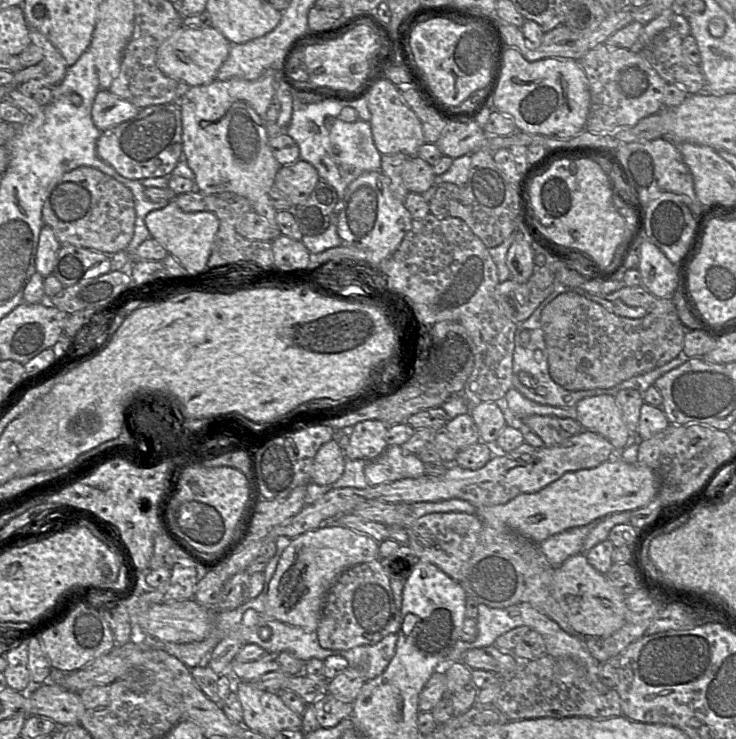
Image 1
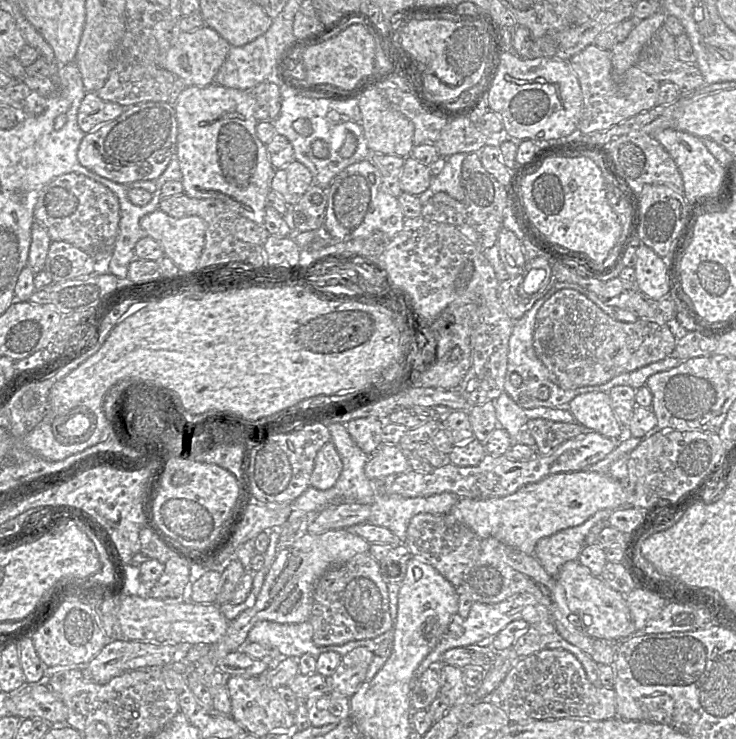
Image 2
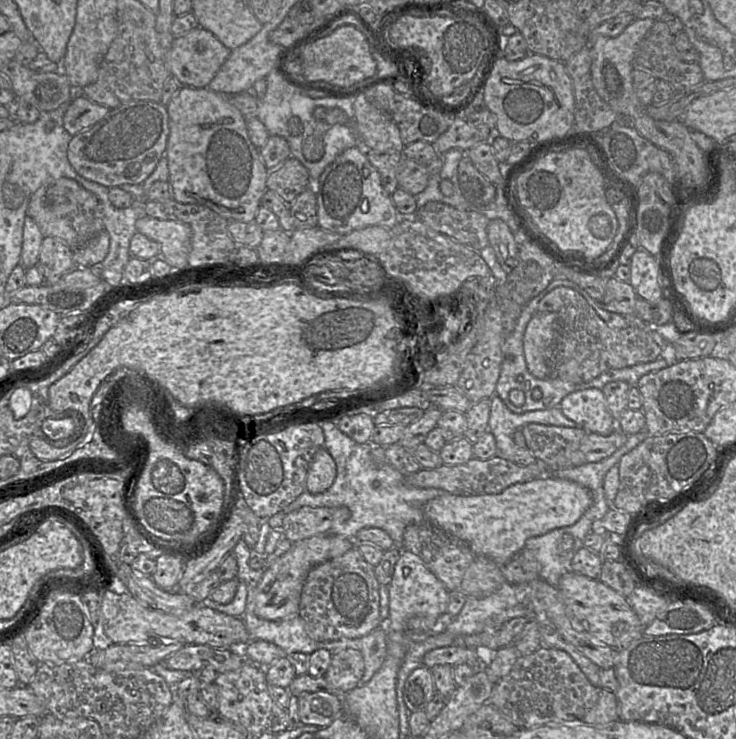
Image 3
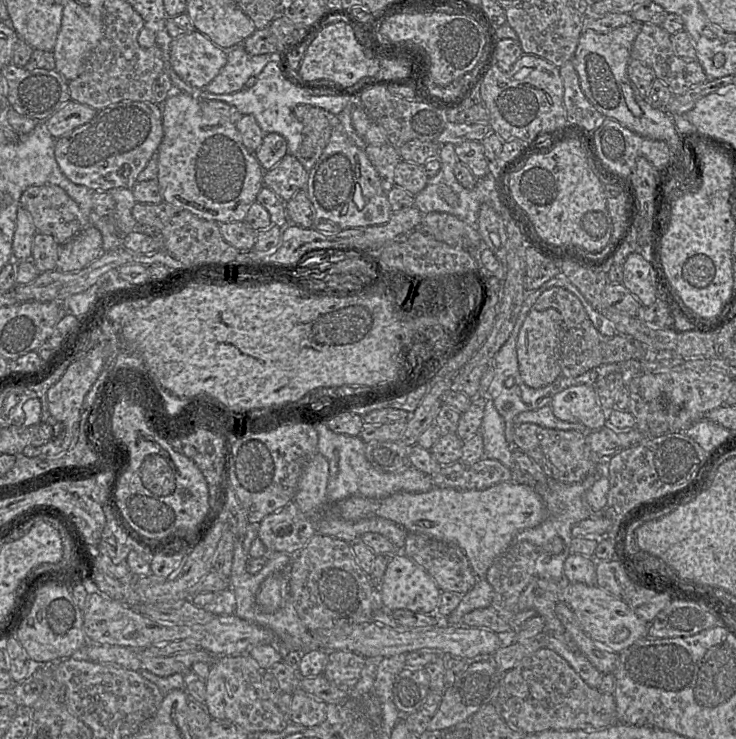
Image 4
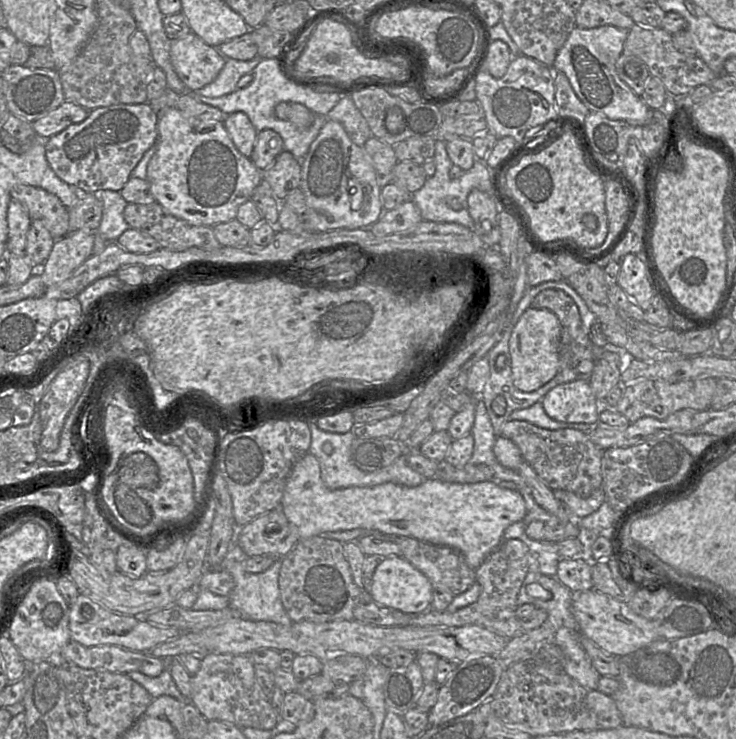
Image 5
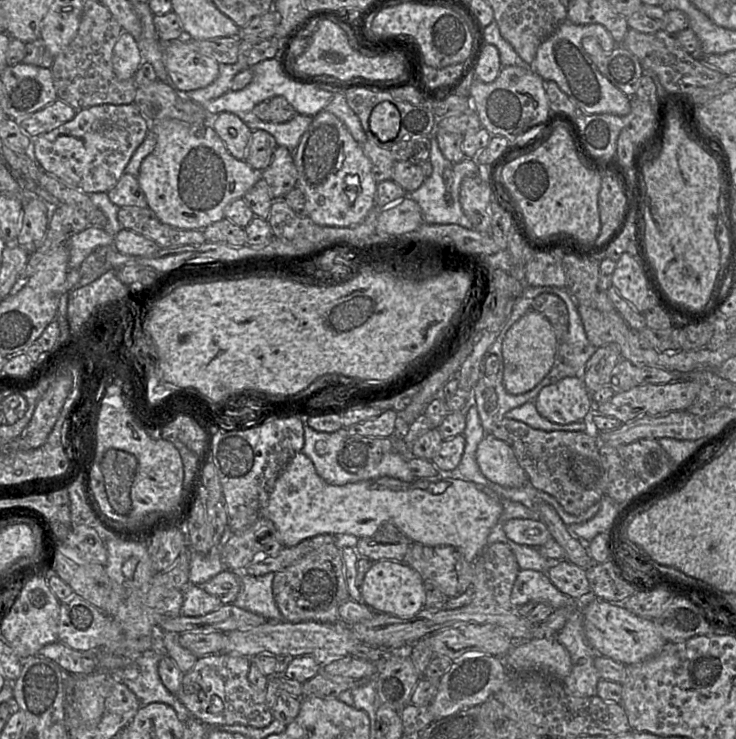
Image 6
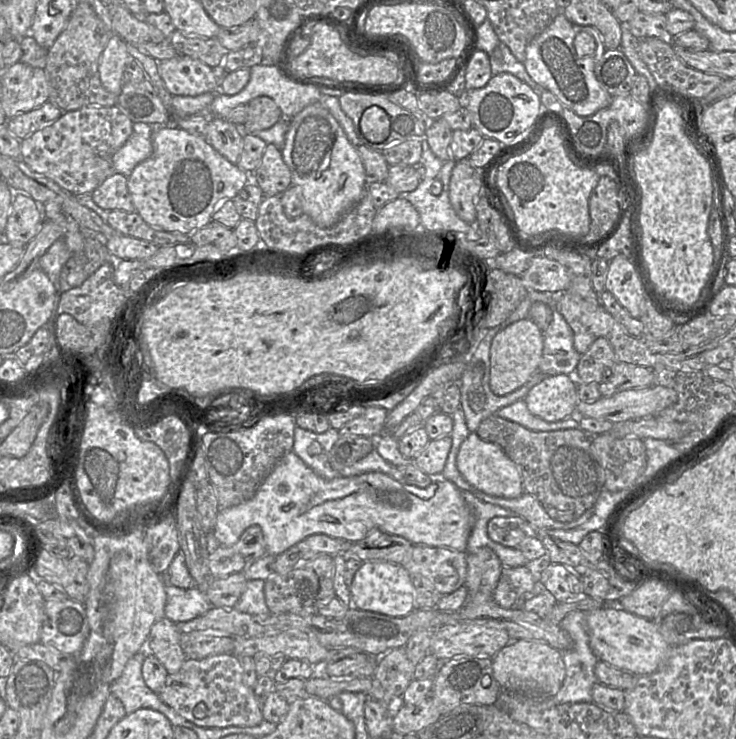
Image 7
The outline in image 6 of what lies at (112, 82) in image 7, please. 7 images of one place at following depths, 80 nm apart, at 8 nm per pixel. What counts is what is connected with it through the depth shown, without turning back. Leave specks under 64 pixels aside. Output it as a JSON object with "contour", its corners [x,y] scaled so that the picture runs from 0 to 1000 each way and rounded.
{"contour":[[[167,43],[154,66],[154,95],[163,108],[179,106],[194,80],[188,57],[182,50]]]}

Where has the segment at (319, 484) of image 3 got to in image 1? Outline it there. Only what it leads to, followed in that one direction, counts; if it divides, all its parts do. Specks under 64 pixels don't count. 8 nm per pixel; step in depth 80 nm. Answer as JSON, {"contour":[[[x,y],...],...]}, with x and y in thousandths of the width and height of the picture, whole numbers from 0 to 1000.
{"contour":[[[448,595],[431,610],[425,635],[424,652],[440,658],[458,651],[466,641],[470,620],[458,595]]]}

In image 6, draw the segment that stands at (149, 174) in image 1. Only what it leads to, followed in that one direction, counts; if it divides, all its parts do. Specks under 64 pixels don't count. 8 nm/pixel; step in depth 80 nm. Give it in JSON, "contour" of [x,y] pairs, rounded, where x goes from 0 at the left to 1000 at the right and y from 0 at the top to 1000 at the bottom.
{"contour":[[[181,139],[124,143],[105,150],[95,164],[43,188],[41,212],[60,233],[75,238],[98,256],[107,257],[115,263],[145,261],[168,235],[171,223],[202,177],[205,177],[205,166],[193,158],[188,145]]]}

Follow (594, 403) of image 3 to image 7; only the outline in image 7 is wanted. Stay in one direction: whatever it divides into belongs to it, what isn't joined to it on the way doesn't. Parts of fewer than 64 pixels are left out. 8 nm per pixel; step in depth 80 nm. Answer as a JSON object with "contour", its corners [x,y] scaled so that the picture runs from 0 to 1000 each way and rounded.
{"contour":[[[758,506],[743,509],[716,532],[712,543],[719,558],[739,570],[758,571],[783,562],[785,547],[784,514],[779,507]]]}

